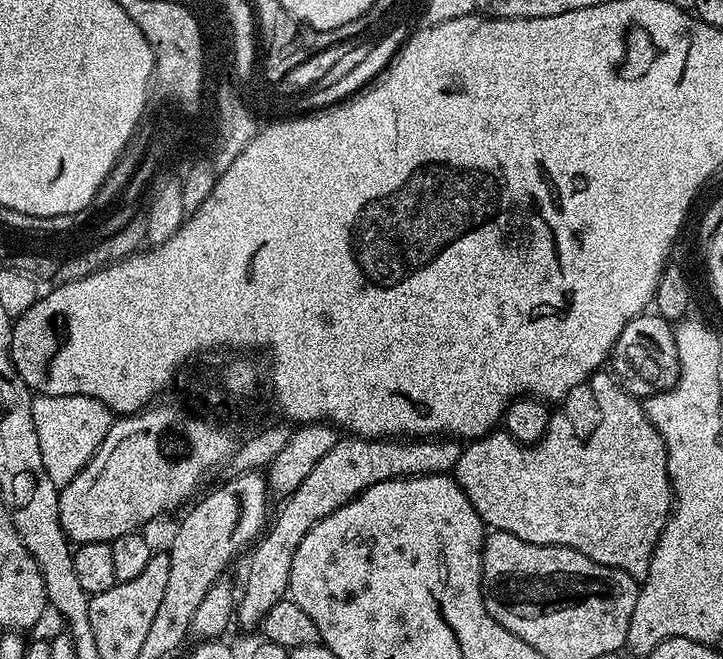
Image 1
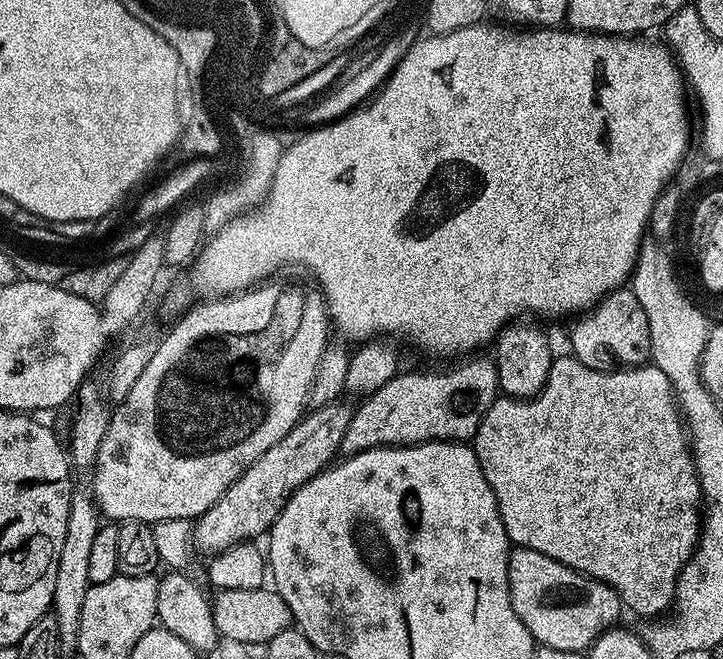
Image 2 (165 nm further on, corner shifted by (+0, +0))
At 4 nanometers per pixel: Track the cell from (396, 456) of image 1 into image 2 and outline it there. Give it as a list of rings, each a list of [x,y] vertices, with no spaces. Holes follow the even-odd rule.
[[[472,354],[467,358],[457,359],[455,362],[449,363],[452,364],[449,368],[420,368],[417,372],[404,372],[404,370],[397,371],[397,374],[394,378],[390,378],[390,382],[386,382],[386,386],[380,387],[379,390],[374,390],[374,394],[370,394],[369,396],[363,397],[355,405],[352,417],[350,418],[350,426],[346,426],[346,434],[342,434],[342,442],[340,443],[340,452],[344,454],[351,454],[354,452],[365,452],[366,450],[370,450],[371,448],[390,448],[393,446],[407,446],[410,444],[425,444],[426,442],[430,442],[431,440],[455,440],[457,442],[468,442],[471,441],[472,436],[478,430],[478,426],[482,422],[482,418],[486,418],[486,410],[490,410],[490,406],[497,400],[498,393],[500,392],[500,383],[498,382],[498,374],[496,373],[496,361],[495,359],[489,358],[488,360],[484,356],[480,356],[484,354]]]

